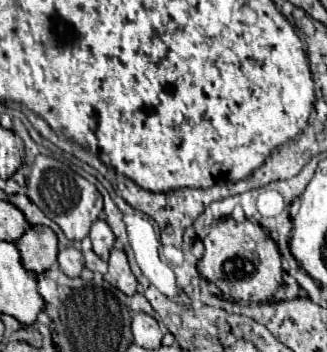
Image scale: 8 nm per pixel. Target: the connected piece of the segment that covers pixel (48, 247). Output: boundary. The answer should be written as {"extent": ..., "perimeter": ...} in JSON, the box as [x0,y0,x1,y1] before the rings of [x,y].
{"extent":[16,225,58,273],"perimeter":[[[34,225],[16,241],[22,265],[32,273],[44,273],[52,265],[56,265],[58,257],[58,239],[50,227]]]}

